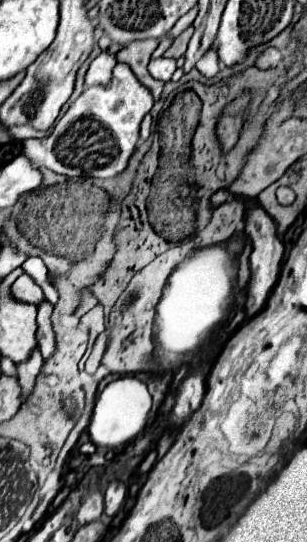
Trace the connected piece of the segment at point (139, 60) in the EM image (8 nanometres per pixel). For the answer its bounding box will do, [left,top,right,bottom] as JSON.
[116,40,164,100]

